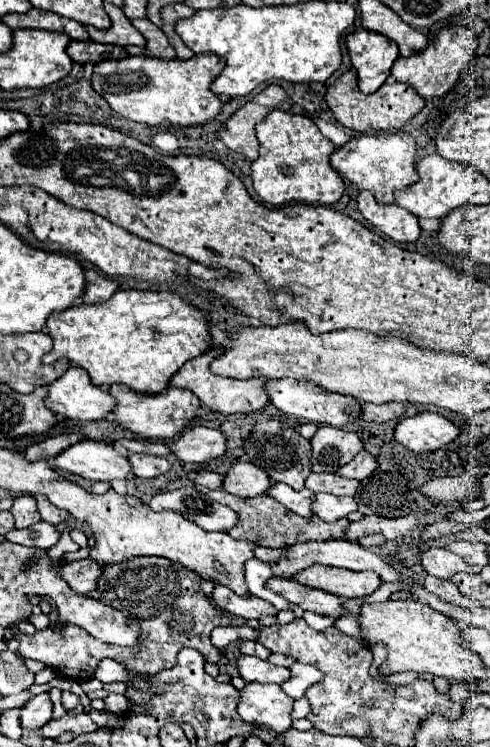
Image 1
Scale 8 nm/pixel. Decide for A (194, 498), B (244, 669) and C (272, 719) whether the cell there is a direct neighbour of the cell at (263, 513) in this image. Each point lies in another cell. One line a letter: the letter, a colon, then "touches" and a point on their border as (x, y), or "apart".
A: touches (224, 505)
B: apart
C: apart

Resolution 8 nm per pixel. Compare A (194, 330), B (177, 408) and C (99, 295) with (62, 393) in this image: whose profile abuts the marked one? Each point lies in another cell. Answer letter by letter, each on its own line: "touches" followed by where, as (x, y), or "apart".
A: touches (89, 376)
B: touches (114, 399)
C: apart

